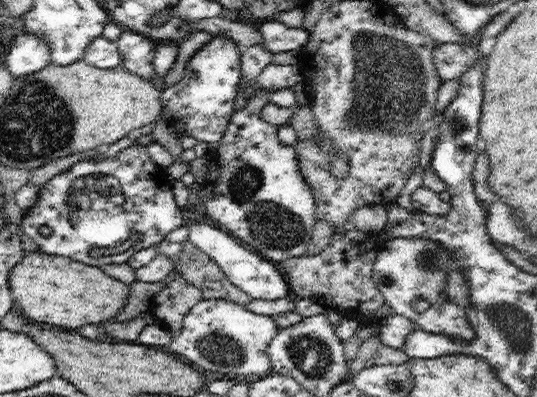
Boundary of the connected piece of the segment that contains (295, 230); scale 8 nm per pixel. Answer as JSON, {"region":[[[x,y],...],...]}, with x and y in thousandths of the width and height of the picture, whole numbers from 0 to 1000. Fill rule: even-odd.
{"region":[[[486,222],[460,262],[436,282],[417,345],[382,388],[385,443],[376,466],[384,539],[402,557],[410,579],[432,592],[451,620],[516,665],[536,650],[561,647],[579,622],[579,584],[594,574],[588,501],[577,466],[562,443],[553,383],[544,365],[521,358],[518,320],[493,305],[486,282],[514,227]]]}

